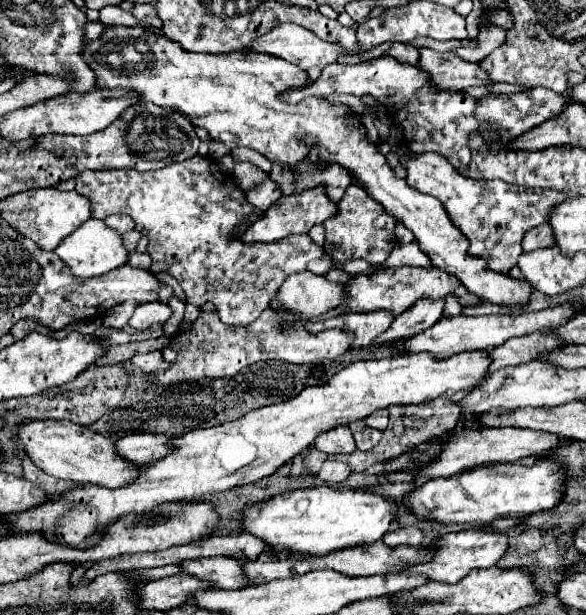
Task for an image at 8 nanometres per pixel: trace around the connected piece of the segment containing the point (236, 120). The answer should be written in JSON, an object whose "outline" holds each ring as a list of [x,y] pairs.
{"outline":[[[128,26],[106,28],[102,38],[98,38],[96,42],[90,42],[82,56],[84,56],[84,62],[96,72],[98,88],[126,88],[126,90],[142,92],[144,102],[152,102],[156,106],[172,108],[172,110],[184,114],[194,126],[206,128],[212,139],[223,143],[229,150],[239,147],[252,148],[252,150],[260,152],[262,156],[266,156],[272,164],[296,168],[306,158],[306,154],[312,146],[320,148],[320,154],[318,154],[320,162],[340,164],[342,168],[346,168],[352,174],[352,178],[356,180],[356,184],[360,184],[364,190],[368,190],[368,194],[376,202],[380,202],[390,216],[394,216],[398,222],[402,222],[408,230],[414,232],[416,240],[420,242],[420,250],[430,256],[432,264],[436,268],[456,276],[466,286],[466,290],[470,294],[476,294],[478,298],[484,298],[486,302],[504,304],[510,308],[524,306],[528,302],[530,290],[532,290],[528,282],[496,274],[496,272],[488,270],[484,266],[484,262],[480,262],[480,258],[468,256],[468,240],[460,234],[460,230],[456,230],[456,226],[452,226],[452,222],[448,222],[448,216],[444,214],[442,204],[428,194],[420,194],[418,190],[412,190],[406,180],[396,178],[394,170],[388,166],[378,144],[368,140],[366,128],[364,128],[358,112],[354,112],[346,104],[328,106],[328,102],[324,102],[324,100],[322,100],[322,108],[320,108],[320,102],[316,108],[316,102],[308,104],[308,100],[304,100],[300,104],[282,102],[280,96],[284,92],[312,84],[308,74],[304,70],[300,70],[298,66],[292,66],[290,62],[284,62],[282,58],[272,58],[270,54],[248,54],[248,52],[244,52],[244,54],[232,52],[232,54],[224,54],[224,56],[222,54],[216,54],[216,56],[188,54],[186,50],[180,50],[180,46],[176,46],[176,42],[168,40],[166,36],[158,36],[150,30],[146,36],[144,28],[128,28]]]}

